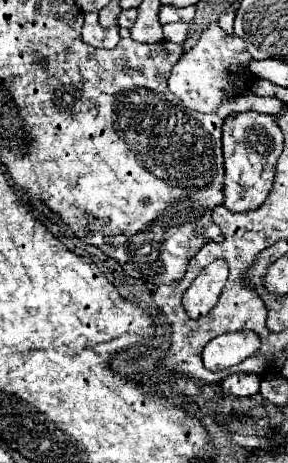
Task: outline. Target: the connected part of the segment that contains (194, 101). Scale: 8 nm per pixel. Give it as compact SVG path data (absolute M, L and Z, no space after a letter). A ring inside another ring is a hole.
M217 21L209 23L197 45L181 55L181 59L173 65L169 75L169 91L181 99L181 103L188 109L199 113L215 113L219 105L227 99L235 99L243 93L249 77L247 67L251 61L251 53L245 49L245 43L235 33L225 33ZM237 77L237 83L231 83L231 79Z

